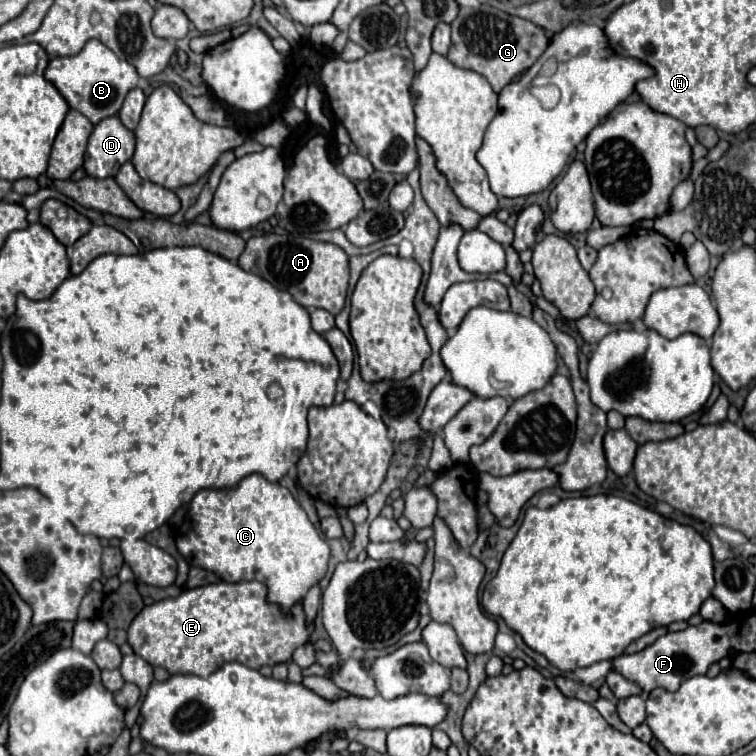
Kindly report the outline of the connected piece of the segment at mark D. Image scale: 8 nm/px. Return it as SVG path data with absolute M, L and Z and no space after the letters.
M119 116L101 120L89 136L85 152L85 170L93 178L115 176L135 152L135 134L125 128Z

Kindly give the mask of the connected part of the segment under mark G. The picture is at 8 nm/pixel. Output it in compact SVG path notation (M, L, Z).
M489 4L479 8L459 8L457 18L451 24L451 48L447 58L467 70L475 70L489 80L495 92L501 92L513 78L523 74L549 46L545 30L529 20L509 16Z

